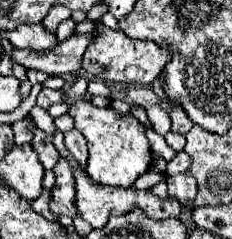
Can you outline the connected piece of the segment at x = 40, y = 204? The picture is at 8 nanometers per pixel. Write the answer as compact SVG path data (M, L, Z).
M42 191L42 195L40 195L36 201L32 201L32 209L38 211L44 219L48 219L48 221L52 221L52 223L58 223L58 219L52 217L50 211L48 211L48 199L50 199L50 197L52 197L50 191Z

